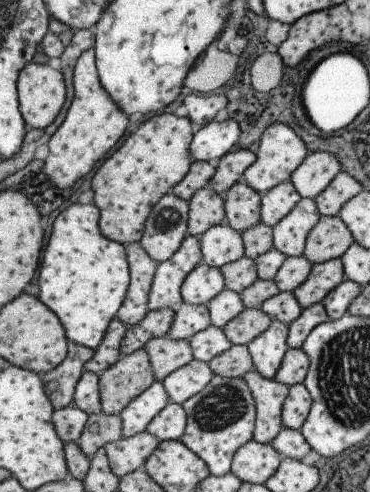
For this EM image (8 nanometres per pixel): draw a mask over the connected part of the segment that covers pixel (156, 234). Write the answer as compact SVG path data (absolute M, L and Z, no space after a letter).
M166 192L151 207L139 239L155 262L168 259L187 235L187 201Z

